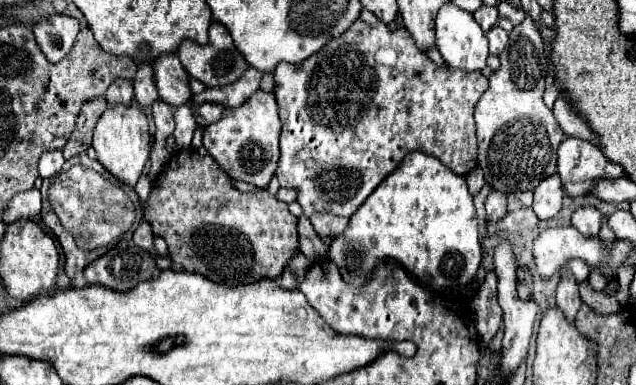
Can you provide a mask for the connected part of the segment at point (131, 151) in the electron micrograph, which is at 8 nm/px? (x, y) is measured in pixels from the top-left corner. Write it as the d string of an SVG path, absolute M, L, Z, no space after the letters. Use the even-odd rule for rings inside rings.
M111 106L103 112L103 116L99 118L97 126L95 126L95 136L93 136L93 148L97 150L97 160L123 184L127 186L135 186L143 166L149 158L149 140L151 140L151 132L149 132L149 122L147 116L143 114L141 108L135 106Z

